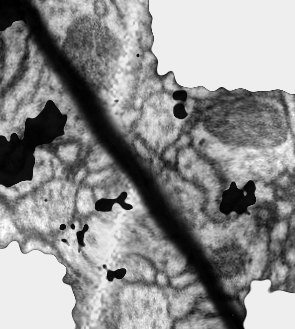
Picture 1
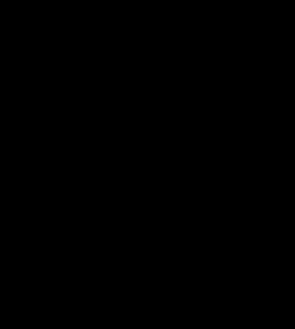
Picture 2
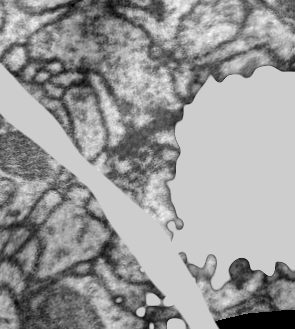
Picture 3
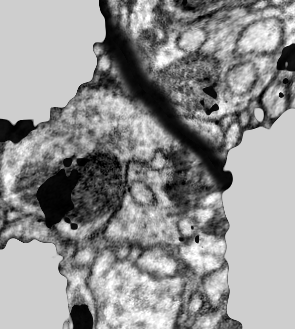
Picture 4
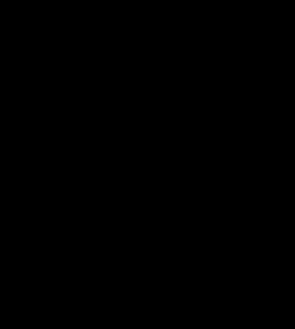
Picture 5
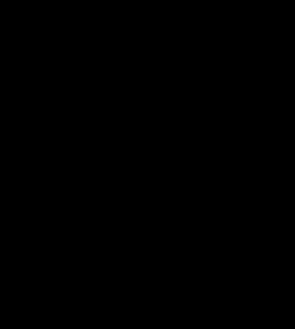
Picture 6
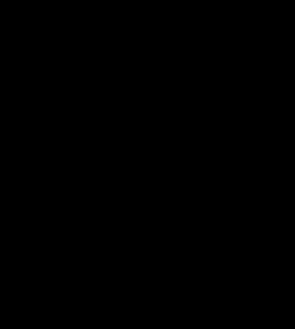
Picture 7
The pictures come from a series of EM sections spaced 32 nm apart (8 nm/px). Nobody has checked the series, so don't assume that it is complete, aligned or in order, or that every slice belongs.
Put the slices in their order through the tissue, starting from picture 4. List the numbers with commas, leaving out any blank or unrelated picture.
4, 3, 1

